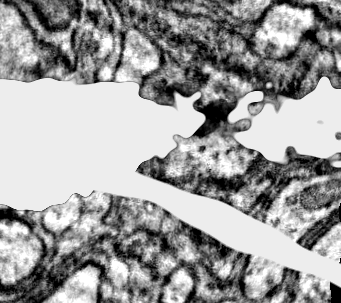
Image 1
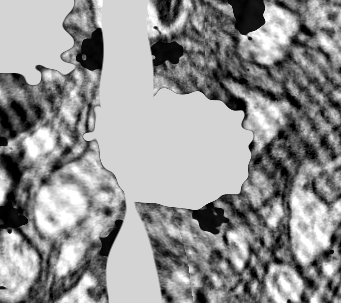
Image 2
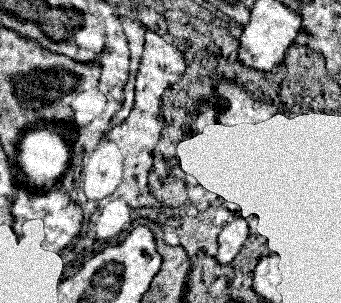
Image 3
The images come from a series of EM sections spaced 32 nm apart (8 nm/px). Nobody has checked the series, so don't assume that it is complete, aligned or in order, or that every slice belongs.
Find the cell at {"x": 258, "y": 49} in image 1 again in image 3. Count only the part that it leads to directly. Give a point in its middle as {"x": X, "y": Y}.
{"x": 274, "y": 27}

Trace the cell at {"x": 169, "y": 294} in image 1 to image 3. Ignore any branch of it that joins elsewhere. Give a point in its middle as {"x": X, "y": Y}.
{"x": 233, "y": 234}

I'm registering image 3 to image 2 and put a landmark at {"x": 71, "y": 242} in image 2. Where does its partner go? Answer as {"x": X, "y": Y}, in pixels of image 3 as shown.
{"x": 113, "y": 207}

